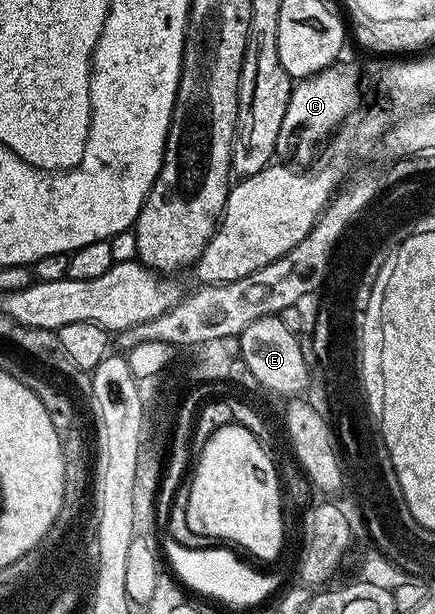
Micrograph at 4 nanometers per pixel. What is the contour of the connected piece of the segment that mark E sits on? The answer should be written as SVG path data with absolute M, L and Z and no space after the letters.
M272 314L247 324L247 328L243 328L239 335L239 358L246 362L262 391L270 390L273 394L297 396L297 388L307 388L310 385L309 366L305 363L300 340L293 335L292 328L284 322L285 320L284 317Z

